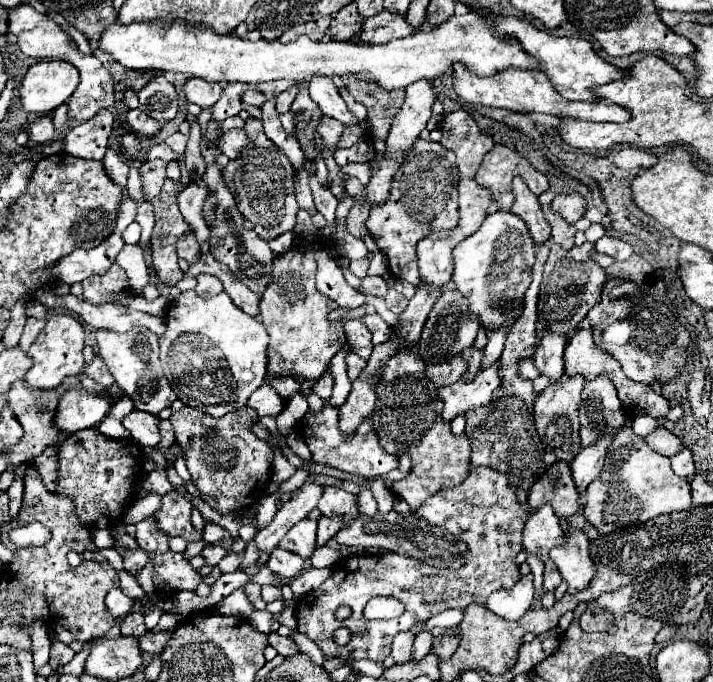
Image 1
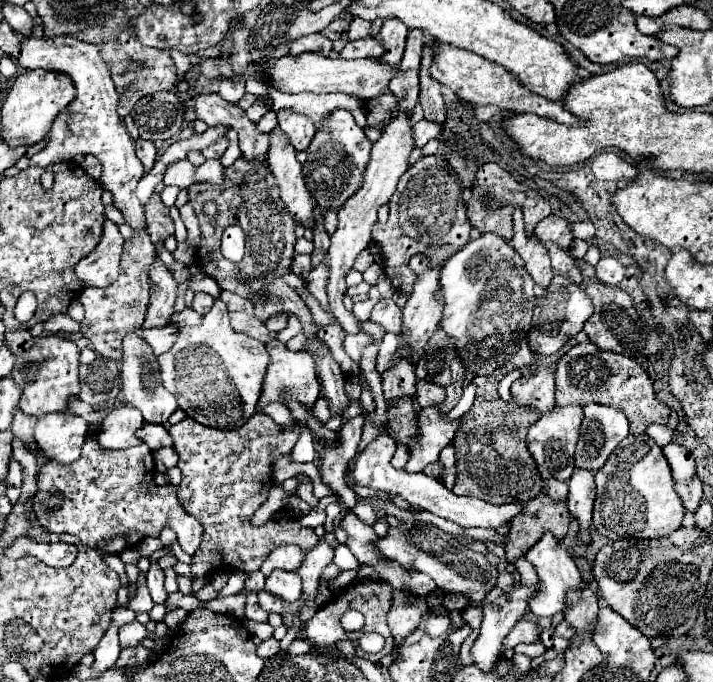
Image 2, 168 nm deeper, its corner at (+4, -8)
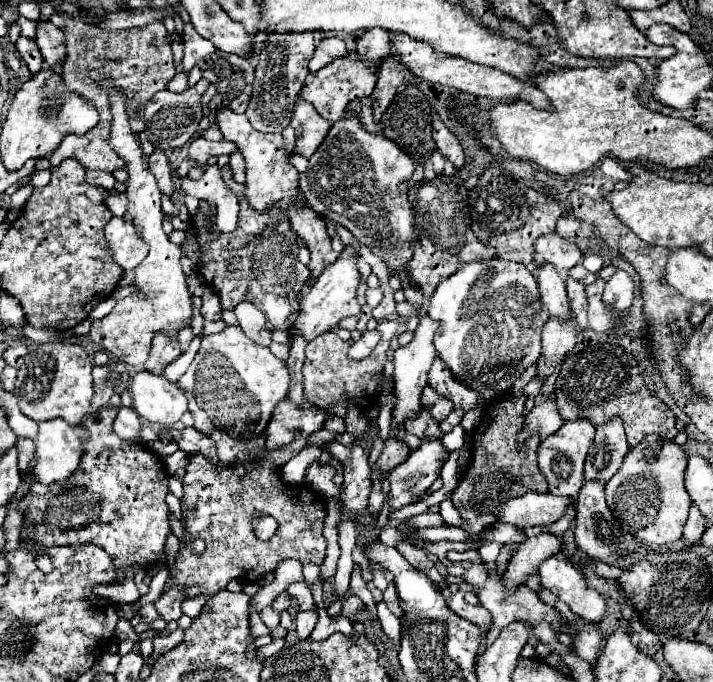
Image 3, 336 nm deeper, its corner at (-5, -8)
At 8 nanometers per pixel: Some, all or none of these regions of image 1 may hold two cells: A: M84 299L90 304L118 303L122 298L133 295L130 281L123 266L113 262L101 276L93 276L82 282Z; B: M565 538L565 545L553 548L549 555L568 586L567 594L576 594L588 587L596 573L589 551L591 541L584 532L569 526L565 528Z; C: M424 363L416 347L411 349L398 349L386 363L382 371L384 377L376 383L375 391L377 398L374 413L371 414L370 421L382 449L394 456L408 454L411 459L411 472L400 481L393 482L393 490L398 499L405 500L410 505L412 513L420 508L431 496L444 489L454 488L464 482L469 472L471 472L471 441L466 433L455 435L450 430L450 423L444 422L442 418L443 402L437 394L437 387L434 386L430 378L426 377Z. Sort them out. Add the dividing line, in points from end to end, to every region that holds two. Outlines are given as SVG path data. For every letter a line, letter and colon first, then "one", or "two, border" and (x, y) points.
A: one
B: one
C: one

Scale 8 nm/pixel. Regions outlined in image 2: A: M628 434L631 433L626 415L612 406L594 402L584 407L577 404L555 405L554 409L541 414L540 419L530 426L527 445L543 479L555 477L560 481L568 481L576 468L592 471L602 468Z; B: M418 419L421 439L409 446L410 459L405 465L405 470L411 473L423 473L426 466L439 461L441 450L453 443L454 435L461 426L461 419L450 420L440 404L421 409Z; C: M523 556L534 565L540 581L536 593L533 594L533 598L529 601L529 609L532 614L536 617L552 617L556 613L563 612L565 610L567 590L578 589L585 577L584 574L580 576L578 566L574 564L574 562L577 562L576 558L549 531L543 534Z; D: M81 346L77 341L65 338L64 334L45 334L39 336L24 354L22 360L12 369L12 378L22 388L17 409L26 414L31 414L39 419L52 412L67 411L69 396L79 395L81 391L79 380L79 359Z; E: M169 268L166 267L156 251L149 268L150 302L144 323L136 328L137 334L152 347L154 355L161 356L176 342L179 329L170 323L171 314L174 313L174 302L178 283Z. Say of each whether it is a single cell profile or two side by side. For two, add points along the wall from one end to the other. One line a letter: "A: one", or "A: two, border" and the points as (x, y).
A: two, border (583, 407), (579, 435), (574, 446), (574, 464), (577, 467)
B: one
C: one
D: one
E: two, border (169, 323), (149, 328), (142, 327)

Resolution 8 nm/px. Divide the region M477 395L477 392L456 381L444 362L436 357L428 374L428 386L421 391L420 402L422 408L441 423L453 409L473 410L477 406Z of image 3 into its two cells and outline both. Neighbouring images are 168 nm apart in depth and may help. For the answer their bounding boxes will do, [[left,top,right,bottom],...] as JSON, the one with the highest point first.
[[428,357,477,412],[420,386,454,423]]

